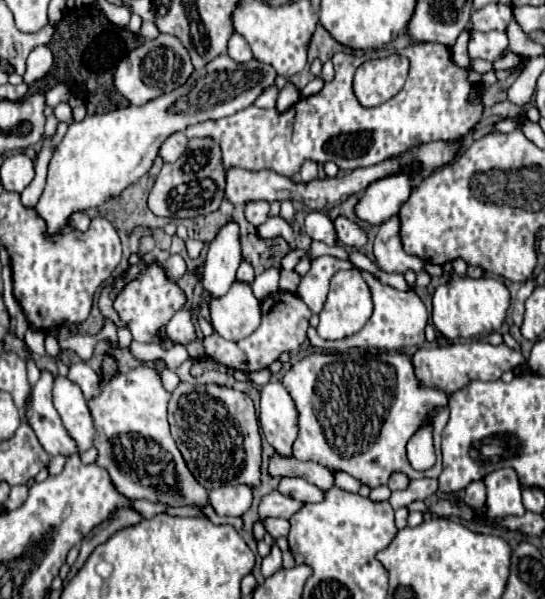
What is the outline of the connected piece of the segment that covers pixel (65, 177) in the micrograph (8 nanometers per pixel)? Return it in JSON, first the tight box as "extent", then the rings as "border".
{"extent":[35,54,277,232],"border":[[[221,54],[215,60],[211,60],[207,66],[203,66],[201,70],[195,70],[181,88],[177,88],[169,94],[163,94],[143,106],[125,106],[125,108],[117,108],[117,110],[111,110],[105,114],[85,116],[83,122],[73,122],[51,158],[47,184],[35,206],[37,214],[47,222],[49,232],[61,230],[63,226],[69,224],[69,216],[73,212],[79,212],[79,210],[85,212],[87,208],[101,206],[109,196],[119,196],[129,184],[137,182],[143,174],[147,174],[155,156],[159,154],[159,146],[173,132],[185,130],[189,124],[197,124],[197,122],[203,122],[209,118],[217,120],[223,116],[231,116],[239,110],[245,110],[247,106],[251,106],[255,102],[255,98],[265,88],[273,86],[275,76],[277,74],[275,74],[273,66],[269,66],[269,64],[263,64],[257,60],[237,64],[227,54]]]}

